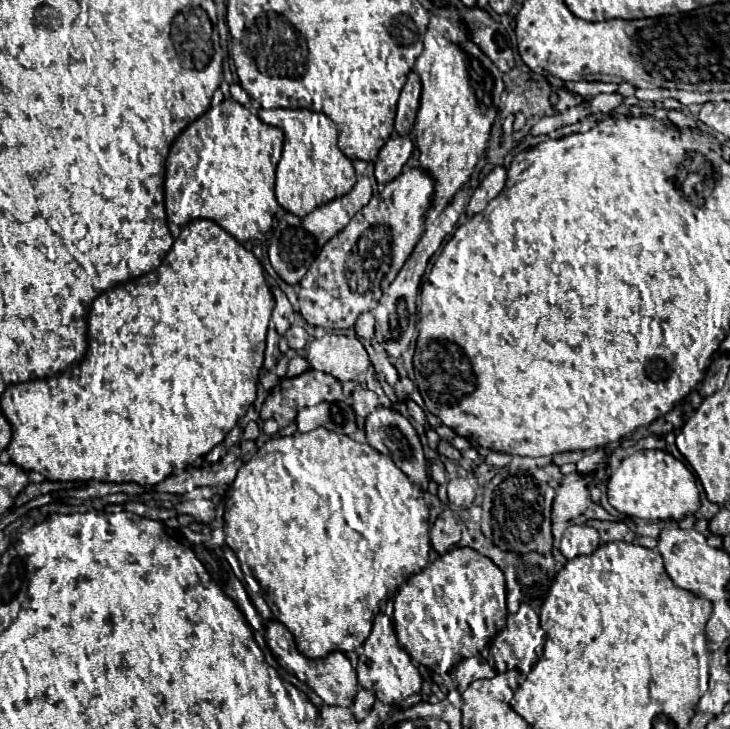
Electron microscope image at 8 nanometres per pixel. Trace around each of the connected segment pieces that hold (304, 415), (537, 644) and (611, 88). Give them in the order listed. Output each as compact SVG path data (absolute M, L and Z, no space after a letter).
M343 400L321 402L317 406L301 408L299 414L297 414L297 430L299 432L309 432L315 426L325 426L327 430L341 432L341 434L349 436L357 430L355 412Z
M521 604L519 610L509 618L507 628L501 630L489 648L497 672L517 670L529 674L533 662L541 656L545 634L539 626L537 612Z
M575 82L571 90L579 96L597 96L601 92L615 92L617 84L611 82Z

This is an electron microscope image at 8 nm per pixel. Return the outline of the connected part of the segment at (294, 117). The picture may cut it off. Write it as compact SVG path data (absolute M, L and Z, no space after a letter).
M273 108L261 110L259 116L263 122L281 122L285 130L283 158L277 166L275 180L275 198L285 212L303 218L319 204L347 194L359 182L361 176L337 148L335 124L323 112L309 108Z

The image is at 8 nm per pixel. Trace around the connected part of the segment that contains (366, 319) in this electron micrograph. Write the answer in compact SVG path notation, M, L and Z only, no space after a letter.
M365 312L365 314L361 314L361 318L357 318L355 332L361 338L373 338L373 316L371 316L371 312Z

